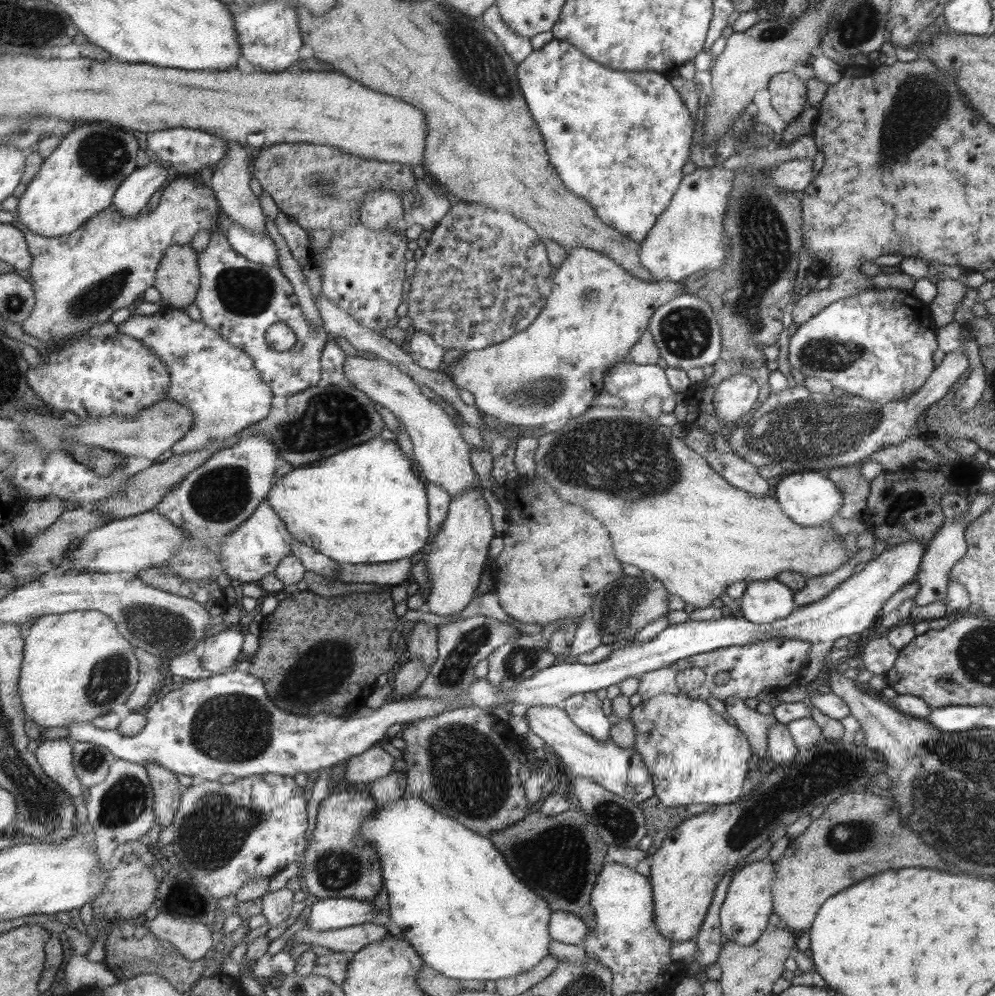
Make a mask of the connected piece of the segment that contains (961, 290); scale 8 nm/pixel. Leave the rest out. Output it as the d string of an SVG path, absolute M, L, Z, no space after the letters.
M945 279L939 281L936 286L937 297L929 303L929 309L938 329L953 322L956 305L964 300L968 285L960 281Z

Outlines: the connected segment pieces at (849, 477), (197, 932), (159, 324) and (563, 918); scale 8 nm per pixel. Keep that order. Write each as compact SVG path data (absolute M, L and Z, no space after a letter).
M858 464L837 468L838 470L830 472L830 479L836 484L838 490L845 494L845 505L842 506L839 516L858 520L869 502L870 484L862 480Z
M158 914L144 926L156 938L172 943L190 961L203 961L214 944L214 936L205 924L182 922L168 914Z
M173 309L150 316L134 313L122 322L120 330L144 342L167 364L170 384L166 399L182 403L194 413L193 427L173 446L174 455L192 453L204 449L210 441L237 436L250 425L264 421L272 409L273 391L261 377L252 357L230 344L221 332L202 320L190 318L185 311Z
M566 911L553 912L549 933L554 941L578 945L584 940L587 924L575 914Z

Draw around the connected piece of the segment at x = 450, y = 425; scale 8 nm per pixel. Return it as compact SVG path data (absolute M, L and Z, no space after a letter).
M347 356L344 365L345 378L376 404L387 408L404 424L406 434L414 447L414 456L419 464L422 477L427 482L438 484L448 491L451 497L468 489L482 488L479 476L470 465L470 446L464 440L461 430L443 406L435 403L422 393L408 374L384 359Z

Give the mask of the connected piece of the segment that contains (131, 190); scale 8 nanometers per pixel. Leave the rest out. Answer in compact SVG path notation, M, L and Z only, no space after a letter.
M160 160L150 162L142 170L132 172L118 189L114 206L118 206L124 218L136 218L146 209L146 203L152 194L173 177L171 169L166 169Z

